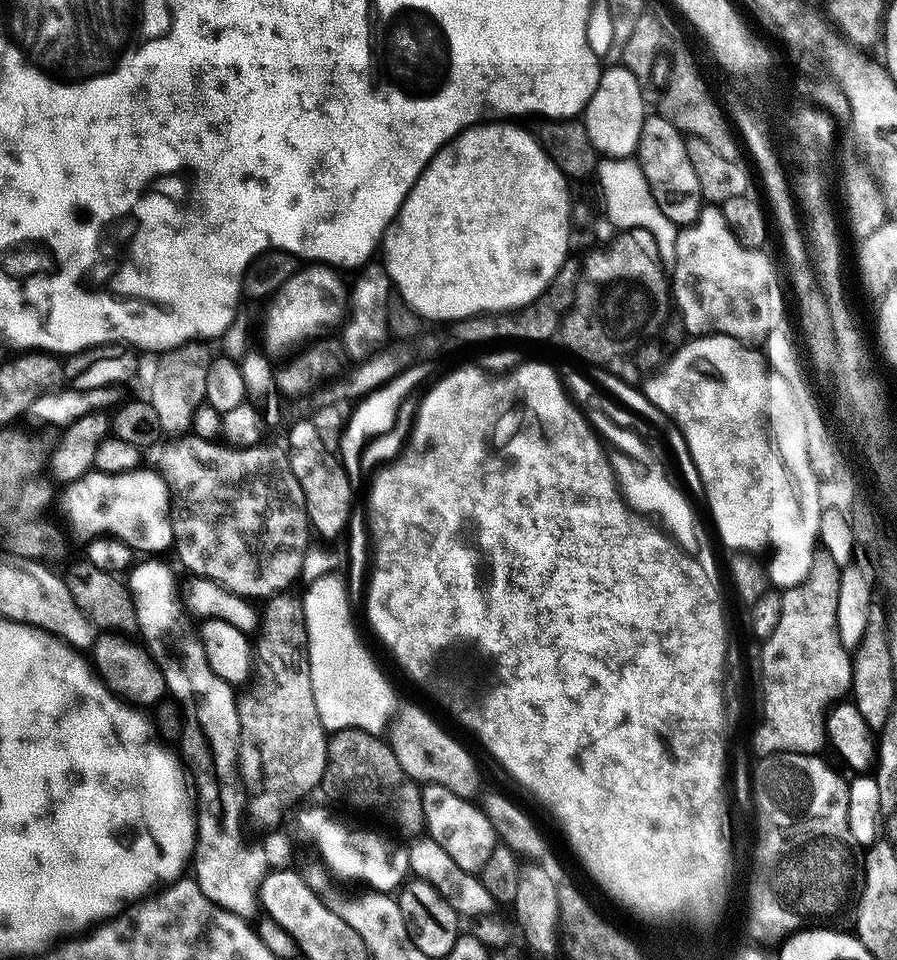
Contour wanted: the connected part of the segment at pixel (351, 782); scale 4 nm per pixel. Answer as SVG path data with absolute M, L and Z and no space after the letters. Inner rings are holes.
M342 729L328 737L328 765L324 771L324 780L332 783L332 788L344 800L349 800L356 808L368 808L377 804L380 812L388 820L393 820L408 838L425 831L424 811L422 810L422 788L417 781L411 780L402 770L394 754L391 743L374 733L362 729Z

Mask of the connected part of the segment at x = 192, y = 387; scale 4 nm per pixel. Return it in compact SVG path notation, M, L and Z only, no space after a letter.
M203 343L183 344L159 357L160 365L152 376L150 402L160 412L162 428L168 434L184 434L193 427L194 413L205 403L207 371L210 370L213 353L203 348Z

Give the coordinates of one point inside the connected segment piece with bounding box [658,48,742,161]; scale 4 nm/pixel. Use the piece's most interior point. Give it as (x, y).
(689, 107)

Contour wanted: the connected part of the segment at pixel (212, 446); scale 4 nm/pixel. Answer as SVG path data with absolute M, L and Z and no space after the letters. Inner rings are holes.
M195 434L169 440L172 440L169 444L164 442L147 449L146 456L174 491L172 538L181 566L189 568L199 579L218 582L239 596L271 598L287 593L291 589L288 587L301 579L302 558L310 546L308 507L302 486L294 478L287 451L266 442L228 449L220 442L203 440Z

